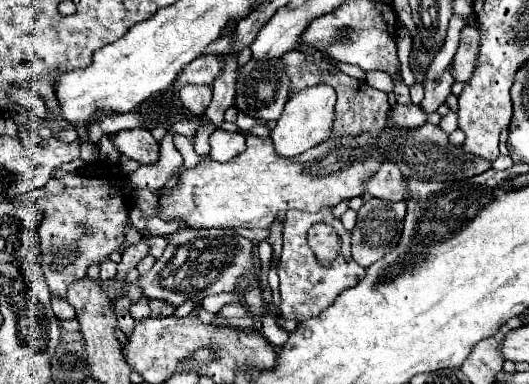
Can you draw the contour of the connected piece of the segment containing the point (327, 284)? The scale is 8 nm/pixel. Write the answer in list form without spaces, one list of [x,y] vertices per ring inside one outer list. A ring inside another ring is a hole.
[[[332,207],[322,209],[318,213],[306,213],[306,211],[290,210],[287,211],[283,224],[283,244],[280,256],[280,265],[278,265],[278,275],[280,275],[280,297],[282,297],[282,315],[286,319],[310,319],[320,315],[326,307],[332,305],[332,301],[346,289],[358,285],[364,275],[366,269],[362,265],[358,265],[352,255],[350,255],[350,239],[352,233],[344,229],[342,221],[334,217]],[[314,223],[328,223],[332,225],[340,239],[342,239],[342,249],[340,255],[336,257],[336,261],[332,263],[332,267],[324,269],[316,263],[314,253],[310,251],[308,243],[306,243],[306,233]]]

